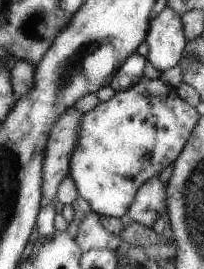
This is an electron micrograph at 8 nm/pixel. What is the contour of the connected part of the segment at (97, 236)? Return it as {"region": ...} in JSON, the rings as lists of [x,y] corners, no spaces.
{"region":[[[94,211],[88,213],[79,225],[76,241],[83,252],[91,249],[117,251],[123,241],[119,235],[109,232],[100,223],[100,216]]]}

